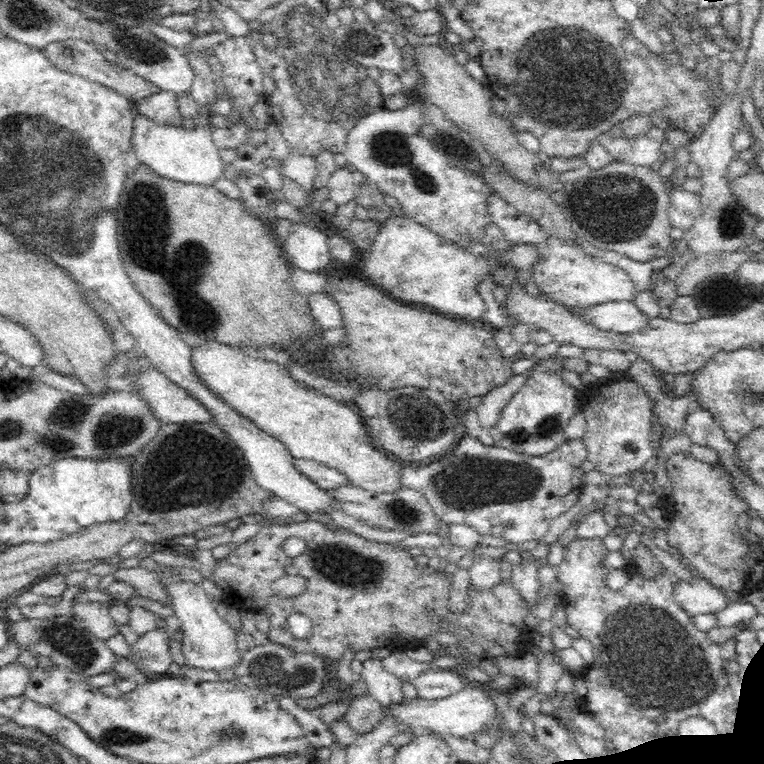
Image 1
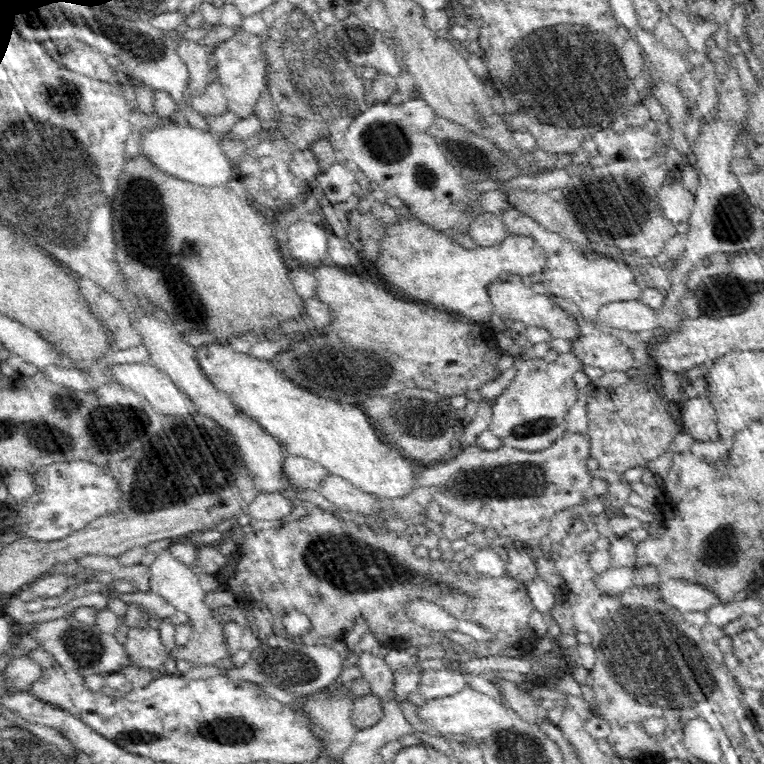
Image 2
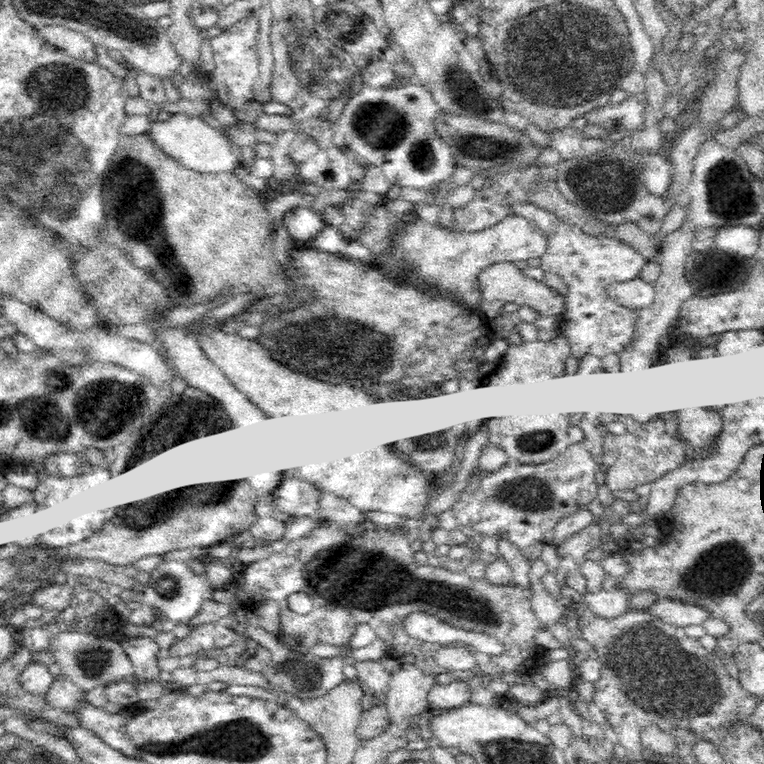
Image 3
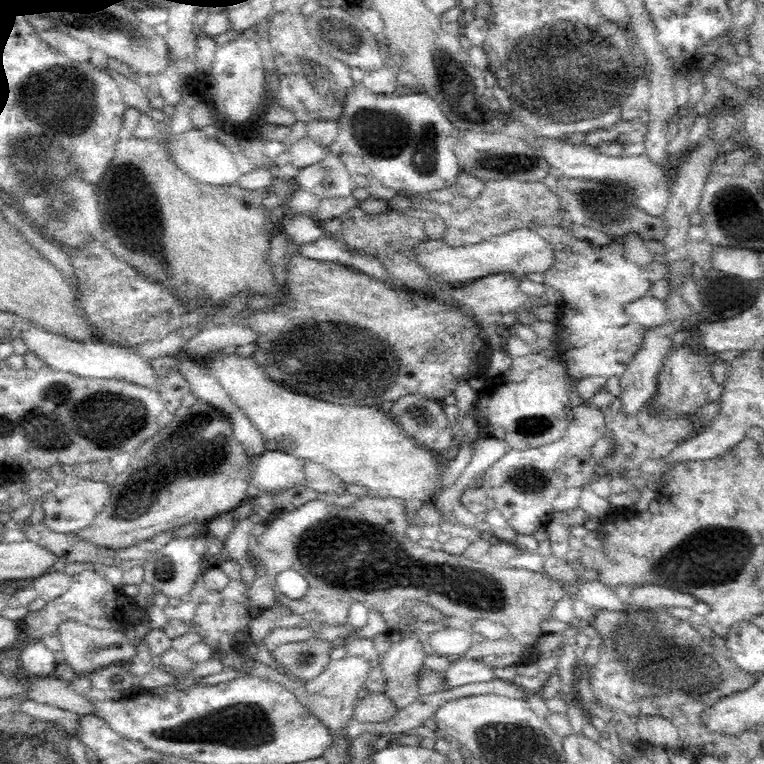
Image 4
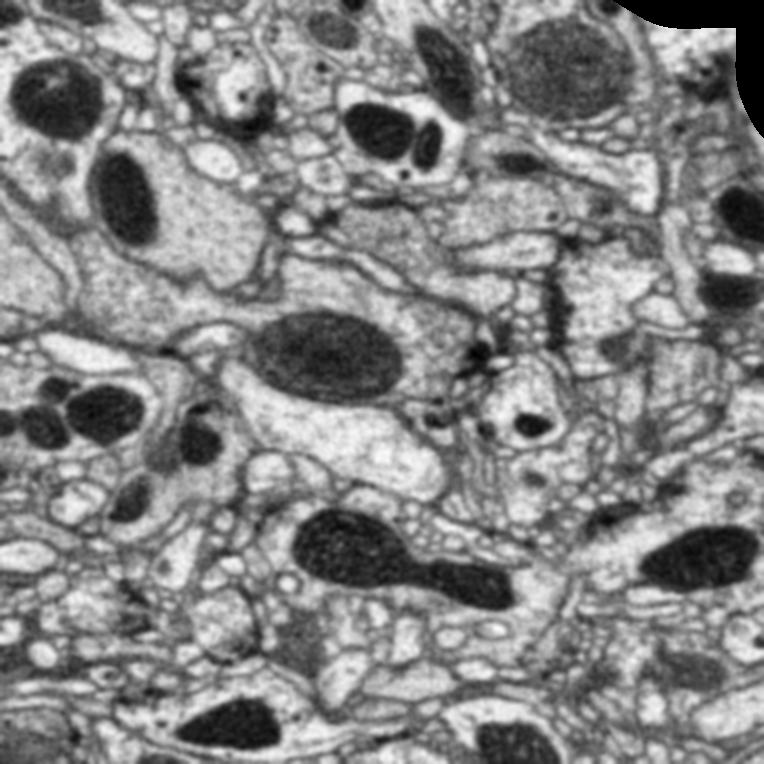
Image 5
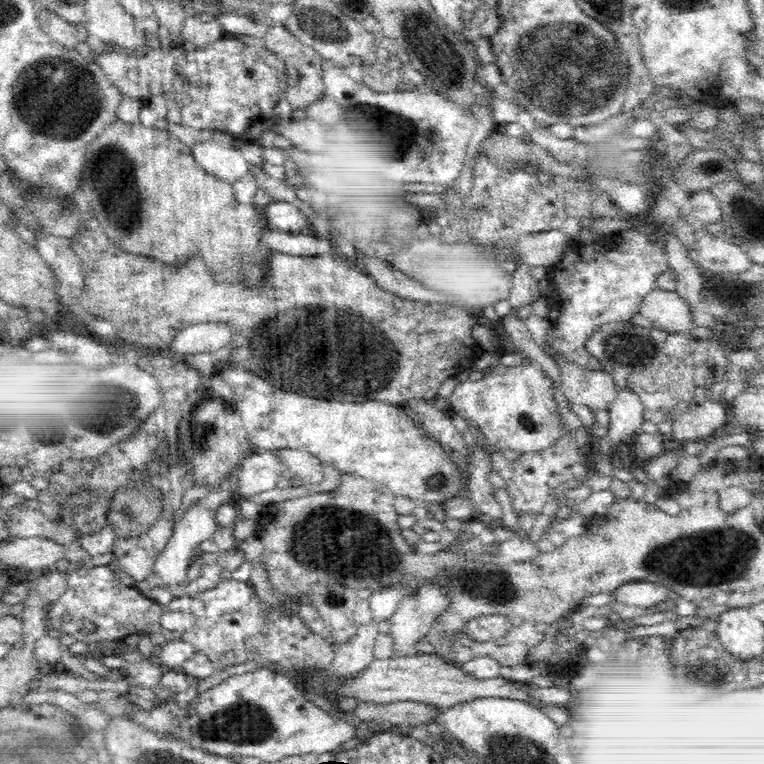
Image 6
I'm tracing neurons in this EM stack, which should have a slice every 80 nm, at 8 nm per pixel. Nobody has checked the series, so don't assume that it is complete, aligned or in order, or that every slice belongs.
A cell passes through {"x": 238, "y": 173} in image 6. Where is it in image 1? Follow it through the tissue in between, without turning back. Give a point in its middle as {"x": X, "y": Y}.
{"x": 186, "y": 156}

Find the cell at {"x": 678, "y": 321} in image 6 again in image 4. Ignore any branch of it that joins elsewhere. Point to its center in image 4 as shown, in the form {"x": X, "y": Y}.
{"x": 648, "y": 311}

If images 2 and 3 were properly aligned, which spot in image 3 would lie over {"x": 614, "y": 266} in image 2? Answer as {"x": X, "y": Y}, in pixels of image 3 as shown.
{"x": 610, "y": 246}

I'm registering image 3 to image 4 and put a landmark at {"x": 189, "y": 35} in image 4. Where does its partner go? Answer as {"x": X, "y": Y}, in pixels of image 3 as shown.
{"x": 187, "y": 25}

